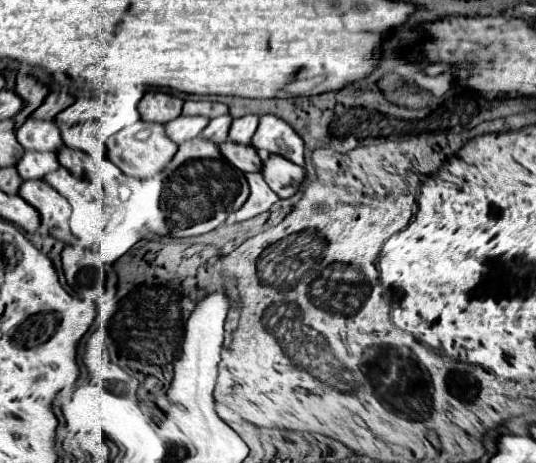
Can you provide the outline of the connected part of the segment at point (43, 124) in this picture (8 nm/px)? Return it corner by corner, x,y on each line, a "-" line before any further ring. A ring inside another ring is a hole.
32,116
26,118
26,122
16,130
16,138
20,138
20,144
24,150
48,150
56,152
56,148
62,146
58,122
48,120
36,120

